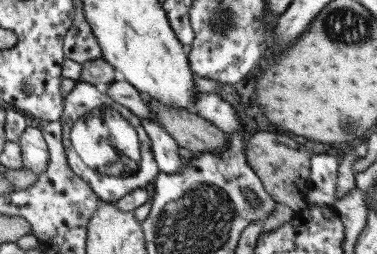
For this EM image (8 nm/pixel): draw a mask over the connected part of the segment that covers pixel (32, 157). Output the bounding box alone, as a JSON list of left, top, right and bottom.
[16,126,48,175]

